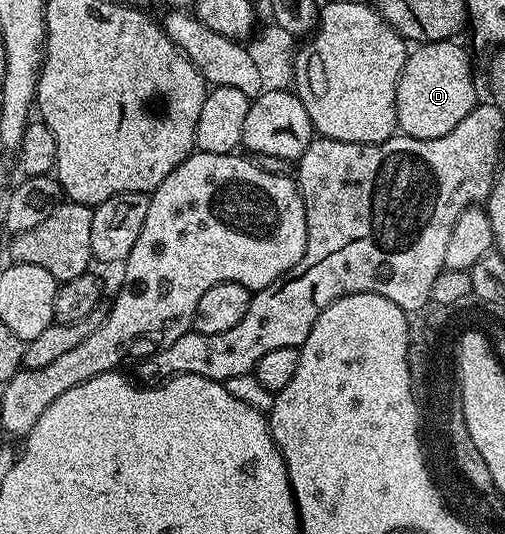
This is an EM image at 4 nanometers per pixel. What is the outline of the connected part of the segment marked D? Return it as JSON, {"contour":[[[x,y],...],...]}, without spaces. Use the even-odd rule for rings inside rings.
{"contour":[[[459,42],[422,43],[409,50],[408,60],[400,74],[396,86],[396,126],[409,139],[437,139],[446,137],[450,129],[462,121],[478,102],[476,96],[476,79],[472,76],[472,59],[459,47]]]}

